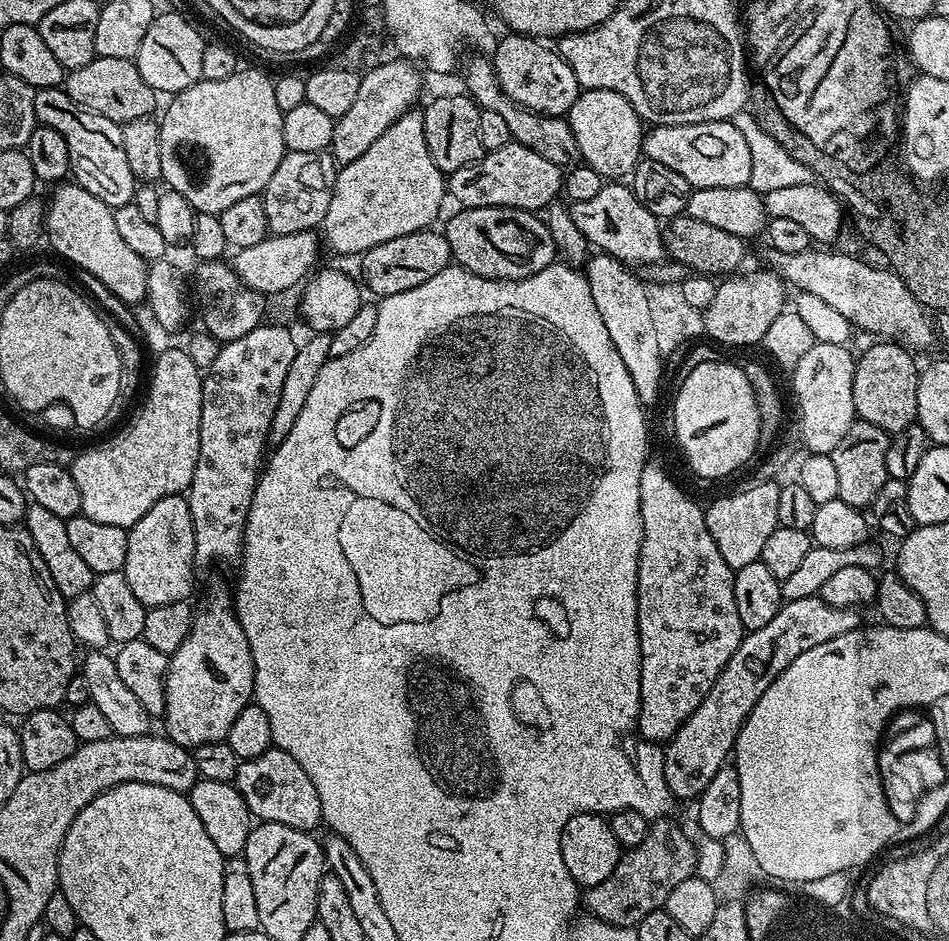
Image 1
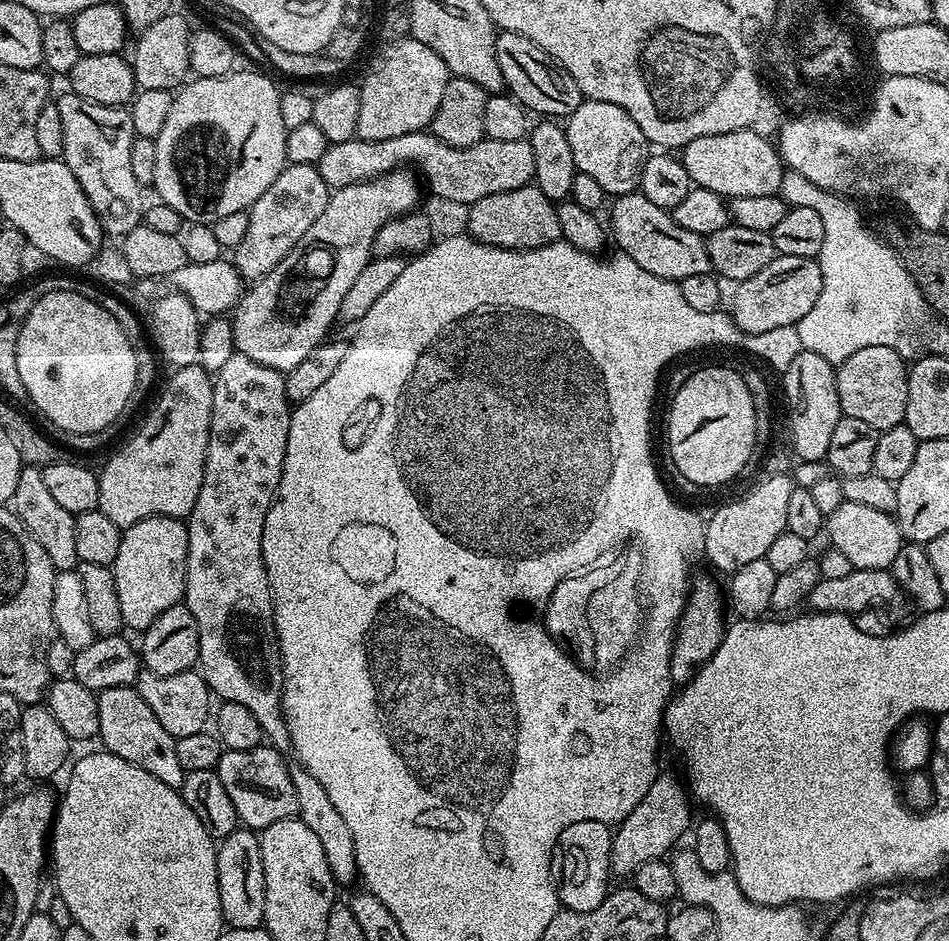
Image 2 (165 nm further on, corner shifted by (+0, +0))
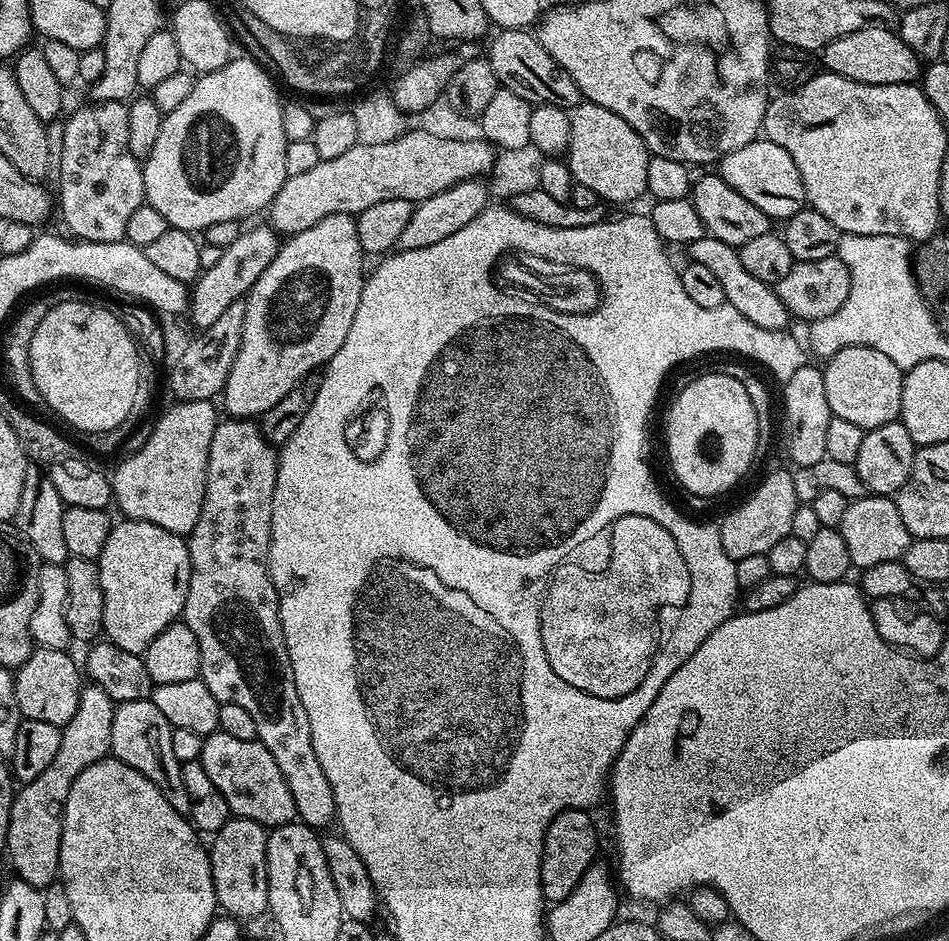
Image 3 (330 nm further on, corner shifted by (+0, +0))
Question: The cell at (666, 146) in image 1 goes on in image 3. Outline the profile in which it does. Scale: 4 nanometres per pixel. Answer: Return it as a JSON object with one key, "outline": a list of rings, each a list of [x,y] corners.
{"outline":[[[757,138],[738,150],[730,150],[730,154],[718,161],[718,175],[727,184],[734,186],[734,190],[738,190],[742,198],[754,202],[754,206],[758,206],[758,210],[762,210],[762,214],[766,214],[773,221],[789,220],[806,206],[802,174],[798,174],[794,158],[790,158],[790,154],[782,150],[782,146],[766,138]]]}

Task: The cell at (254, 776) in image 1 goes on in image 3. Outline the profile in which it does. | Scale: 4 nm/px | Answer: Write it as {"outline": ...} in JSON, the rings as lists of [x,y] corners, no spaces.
{"outline":[[[217,730],[204,737],[198,762],[206,770],[210,782],[218,786],[218,794],[226,798],[226,806],[233,817],[253,820],[268,830],[291,824],[297,819],[290,786],[286,786],[286,778],[282,778],[282,770],[278,770],[274,754],[270,754],[259,740],[230,738],[230,734]]]}

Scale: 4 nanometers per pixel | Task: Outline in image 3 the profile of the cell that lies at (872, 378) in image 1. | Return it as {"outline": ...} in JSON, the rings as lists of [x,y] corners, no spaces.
{"outline":[[[850,346],[827,357],[822,371],[826,382],[826,402],[830,402],[833,416],[846,418],[854,426],[864,429],[897,423],[902,406],[904,372],[886,354],[870,346]]]}

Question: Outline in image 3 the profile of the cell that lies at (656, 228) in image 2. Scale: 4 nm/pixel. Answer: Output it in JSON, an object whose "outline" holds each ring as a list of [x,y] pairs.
{"outline":[[[705,234],[702,238],[698,238],[698,242],[687,245],[686,252],[692,255],[689,257],[695,263],[707,266],[718,277],[726,303],[734,306],[743,317],[764,330],[783,332],[789,327],[790,313],[786,310],[786,306],[782,306],[782,300],[778,298],[775,287],[762,282],[762,278],[754,278],[754,274],[750,274],[746,266],[742,266],[742,258],[737,249],[730,247],[726,242],[718,242],[718,238]]]}

